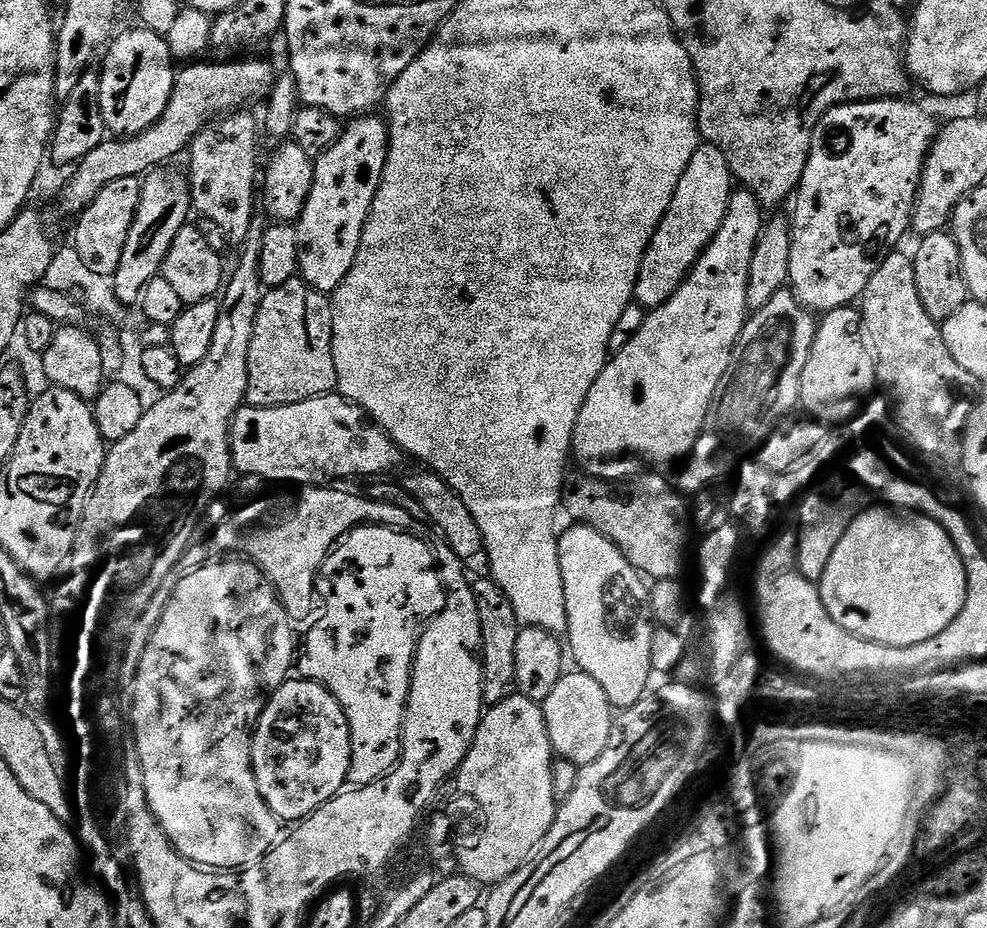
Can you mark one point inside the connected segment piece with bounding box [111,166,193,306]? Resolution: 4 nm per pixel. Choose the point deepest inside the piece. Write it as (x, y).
(165, 197)

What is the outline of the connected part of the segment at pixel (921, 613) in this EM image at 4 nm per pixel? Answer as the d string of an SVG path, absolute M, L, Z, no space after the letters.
M888 506L861 511L850 522L842 542L834 546L826 574L818 582L820 597L826 606L826 614L850 634L878 642L891 648L918 646L926 638L934 638L958 618L962 606L966 606L968 579L966 566L946 530L929 516L905 514Z

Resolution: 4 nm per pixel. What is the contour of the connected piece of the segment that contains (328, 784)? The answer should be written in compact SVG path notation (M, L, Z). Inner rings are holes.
M290 678L264 707L252 735L251 758L259 792L277 820L300 823L347 785L352 743L345 711L320 683Z

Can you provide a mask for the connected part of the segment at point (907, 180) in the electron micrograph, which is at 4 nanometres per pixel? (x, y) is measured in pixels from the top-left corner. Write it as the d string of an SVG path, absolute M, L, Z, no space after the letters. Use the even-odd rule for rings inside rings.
M885 98L882 100L857 100L854 104L837 104L836 107L831 108L826 114L822 114L822 118L818 121L815 130L812 132L812 149L810 150L810 158L806 162L806 170L800 179L800 186L794 193L794 204L796 200L796 213L791 213L790 216L790 223L792 226L792 245L790 246L790 274L788 275L788 282L792 293L796 295L797 298L800 299L801 304L803 304L804 307L813 314L827 314L834 310L838 310L839 308L847 308L855 305L857 301L863 297L866 286L870 282L870 278L874 278L874 270L878 270L878 266L884 260L885 256L899 245L896 243L898 243L904 235L909 235L912 227L912 211L916 205L916 195L920 189L922 170L924 169L924 163L928 157L928 152L932 149L932 143L936 140L936 133L938 131L938 123L936 124L935 118L932 117L922 105L911 104L910 101L911 99L908 98Z

